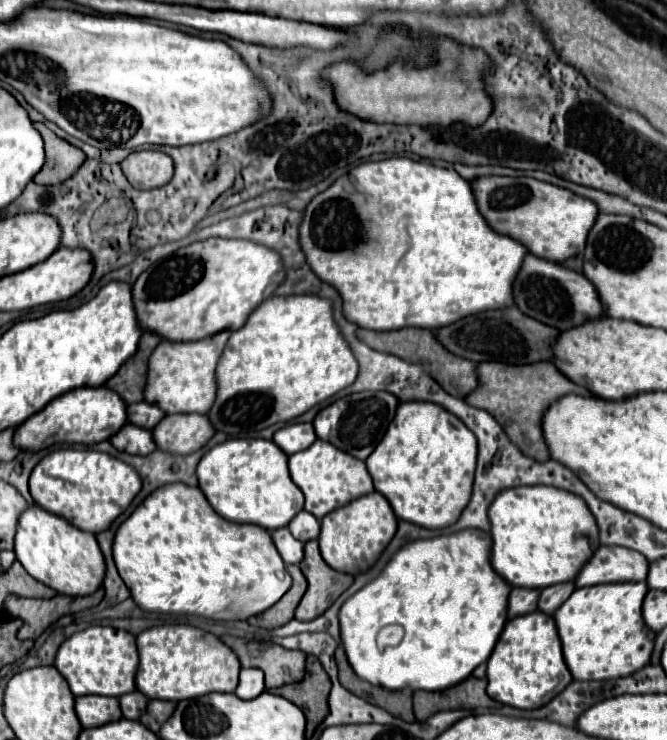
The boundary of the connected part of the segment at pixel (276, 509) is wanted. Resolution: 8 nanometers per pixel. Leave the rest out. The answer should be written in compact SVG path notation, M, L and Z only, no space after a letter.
M234 438L210 448L198 462L196 476L200 490L208 498L210 506L230 522L248 522L262 526L266 530L276 530L288 526L288 522L304 508L304 498L298 486L294 486L288 474L288 456L272 442L262 438Z

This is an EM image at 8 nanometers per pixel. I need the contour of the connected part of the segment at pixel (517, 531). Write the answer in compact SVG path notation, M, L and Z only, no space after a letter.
M520 486L502 490L488 508L492 524L492 568L510 584L546 588L574 580L598 542L598 526L582 498L554 486Z

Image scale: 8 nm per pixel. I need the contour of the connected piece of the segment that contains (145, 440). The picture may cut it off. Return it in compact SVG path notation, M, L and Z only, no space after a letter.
M126 424L116 436L110 438L110 442L118 450L126 450L128 454L140 454L140 456L146 456L158 448L152 432L134 424Z

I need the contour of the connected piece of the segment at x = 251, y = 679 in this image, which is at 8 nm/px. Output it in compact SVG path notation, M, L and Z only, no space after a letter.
M242 670L240 672L240 682L238 688L234 690L234 694L242 700L252 700L256 696L260 696L264 692L264 678L262 678L262 670Z

